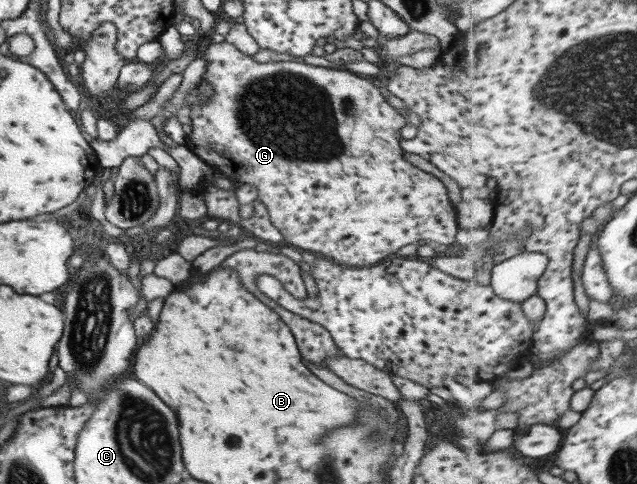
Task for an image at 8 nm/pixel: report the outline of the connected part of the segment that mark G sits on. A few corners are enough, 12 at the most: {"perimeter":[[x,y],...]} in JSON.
{"perimeter":[[209,44],[186,145],[285,244],[465,244],[371,80]]}

